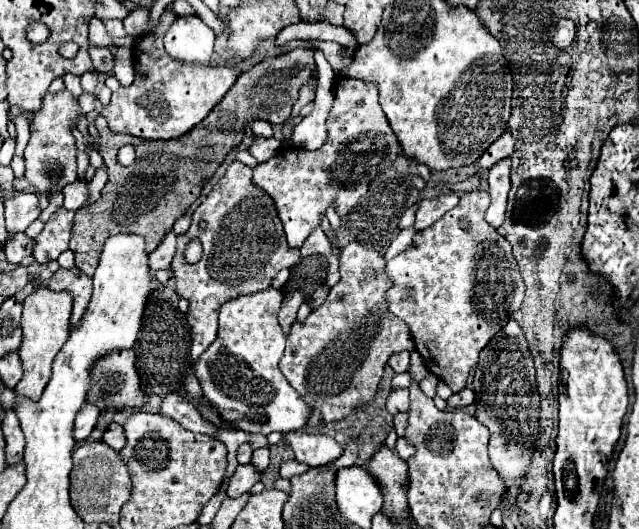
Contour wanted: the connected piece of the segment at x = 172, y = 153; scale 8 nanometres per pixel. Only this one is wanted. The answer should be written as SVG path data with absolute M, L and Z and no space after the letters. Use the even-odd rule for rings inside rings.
M300 46L282 56L266 58L250 72L238 76L232 90L228 90L228 96L224 96L222 102L212 108L212 114L208 114L200 126L194 126L192 132L168 142L148 142L142 138L116 134L108 130L106 120L98 116L94 124L102 138L100 154L108 166L110 178L102 188L102 196L94 204L80 208L74 216L70 248L76 254L76 266L84 274L92 276L100 260L102 244L112 234L142 234L146 238L148 252L152 252L160 244L164 232L172 228L178 214L196 202L202 186L218 170L226 154L242 142L244 124L256 116L272 124L284 124L294 102L298 100L300 88L314 78L316 60L312 48ZM124 144L132 144L136 150L136 162L130 166L118 164L116 154ZM84 224L96 224L96 228L84 234Z

